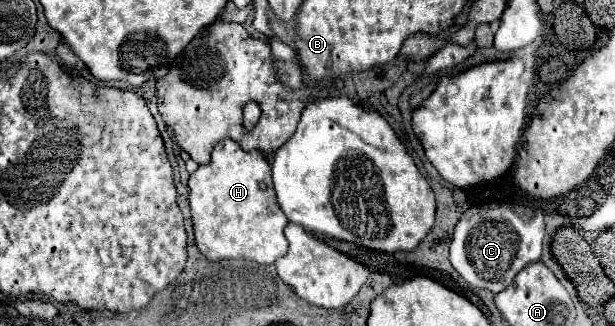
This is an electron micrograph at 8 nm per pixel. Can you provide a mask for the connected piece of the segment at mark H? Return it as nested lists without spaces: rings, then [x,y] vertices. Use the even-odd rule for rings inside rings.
[[[225,138],[215,146],[211,162],[199,166],[189,176],[189,208],[195,244],[209,260],[243,258],[273,264],[279,256],[285,256],[287,238],[283,230],[289,220],[277,206],[269,174],[271,166],[261,150],[247,152],[239,142]]]

